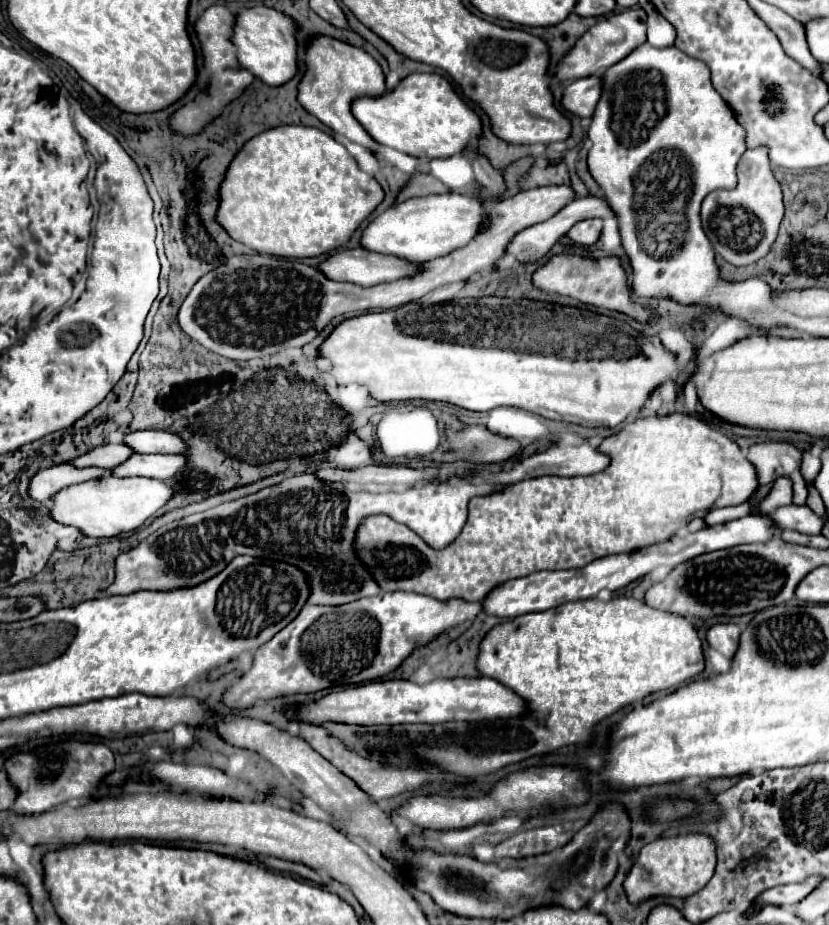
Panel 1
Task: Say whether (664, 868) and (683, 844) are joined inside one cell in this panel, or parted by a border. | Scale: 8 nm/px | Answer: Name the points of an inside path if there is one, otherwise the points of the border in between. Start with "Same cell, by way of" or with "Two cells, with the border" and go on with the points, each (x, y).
Same cell, by way of (664, 862)

